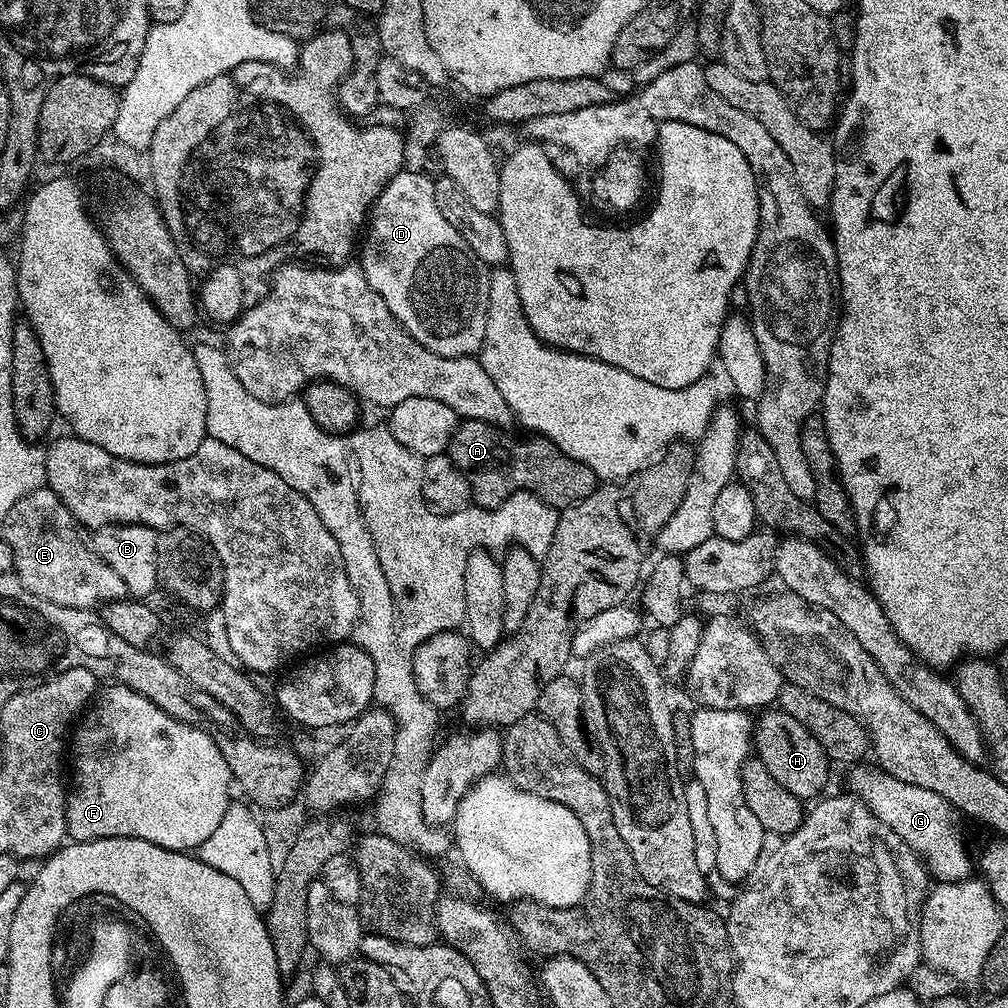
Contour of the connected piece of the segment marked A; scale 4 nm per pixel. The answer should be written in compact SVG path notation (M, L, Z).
M461 419L456 425L452 441L448 443L447 456L462 470L466 482L472 491L472 504L478 508L498 508L500 504L510 498L510 494L515 492L532 492L539 496L546 504L552 505L557 510L569 508L580 500L587 498L589 494L595 492L598 487L598 477L590 466L562 454L554 442L550 442L545 436L539 434L524 434L519 440L516 436L511 436L511 431L495 428L493 424L487 424L481 420Z

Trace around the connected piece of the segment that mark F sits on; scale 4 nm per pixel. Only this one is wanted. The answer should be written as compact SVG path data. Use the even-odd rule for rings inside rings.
M112 682L107 687L108 689L105 692L103 689L95 697L94 706L89 707L83 713L82 719L75 725L70 736L70 768L72 764L73 770L76 771L76 789L73 792L71 789L66 796L68 836L76 842L101 840L102 838L114 838L115 836L142 838L146 842L154 842L154 846L162 846L168 849L169 852L188 852L189 850L199 849L200 844L206 842L206 838L210 838L210 834L214 834L218 822L222 822L222 814L226 814L230 803L228 791L234 788L232 771L230 766L226 766L226 758L222 758L222 750L218 750L214 738L210 738L210 734L204 729L195 728L192 724L183 724L180 720L175 720L170 714L166 714L166 710L154 706L154 702L150 702L150 698L130 690L124 684Z

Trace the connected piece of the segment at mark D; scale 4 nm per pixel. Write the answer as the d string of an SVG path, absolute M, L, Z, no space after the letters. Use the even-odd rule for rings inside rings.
M402 171L382 190L366 220L358 263L366 274L366 282L370 282L382 302L386 302L390 314L394 314L400 326L426 346L426 350L450 358L476 356L482 338L486 338L490 269L480 261L478 254L474 254L474 250L470 250L460 231L442 218L442 210L438 210L438 202L434 202L436 186L433 177L421 172Z

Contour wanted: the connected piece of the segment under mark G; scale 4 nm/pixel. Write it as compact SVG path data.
M856 766L849 771L853 771L848 776L848 784L852 787L849 789L860 797L860 801L897 841L900 839L910 851L917 852L924 859L923 867L933 881L949 884L973 875L974 860L968 857L964 836L956 829L958 813L949 800L942 798L942 794L934 794L934 790L910 786L910 782L898 782L898 778L879 767L860 767L864 766Z

